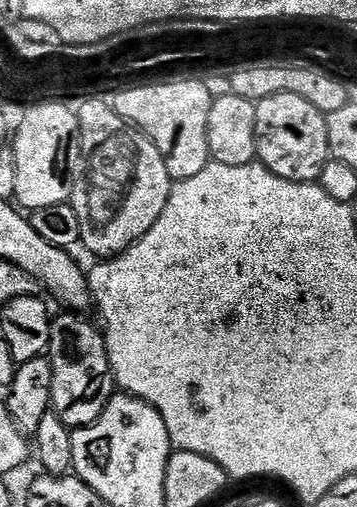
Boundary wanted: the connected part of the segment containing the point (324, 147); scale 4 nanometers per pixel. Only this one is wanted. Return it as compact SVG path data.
M271 95L256 102L257 161L279 179L312 185L320 182L323 167L331 160L327 143L327 119L319 107L300 95Z

